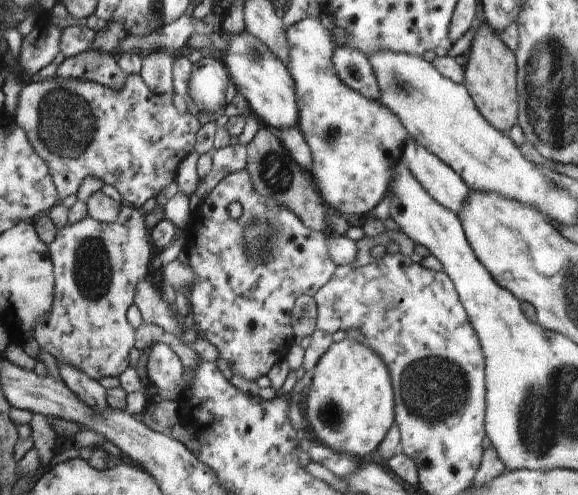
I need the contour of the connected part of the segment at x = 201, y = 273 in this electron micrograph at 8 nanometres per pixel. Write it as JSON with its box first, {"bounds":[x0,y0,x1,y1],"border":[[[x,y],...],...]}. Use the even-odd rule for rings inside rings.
{"bounds":[185,169,337,381],"border":[[[245,169],[229,173],[213,187],[197,210],[194,210],[190,231],[193,246],[185,250],[189,265],[196,274],[188,298],[193,313],[193,329],[197,331],[196,338],[203,338],[213,344],[219,352],[218,358],[230,364],[233,375],[256,381],[266,376],[279,360],[286,358],[294,344],[291,310],[297,297],[301,294],[314,297],[319,288],[335,274],[337,266],[327,250],[327,235],[307,228],[286,206],[261,196],[253,188]],[[231,202],[239,202],[242,206],[242,214],[237,219],[230,218],[227,212]]]}

